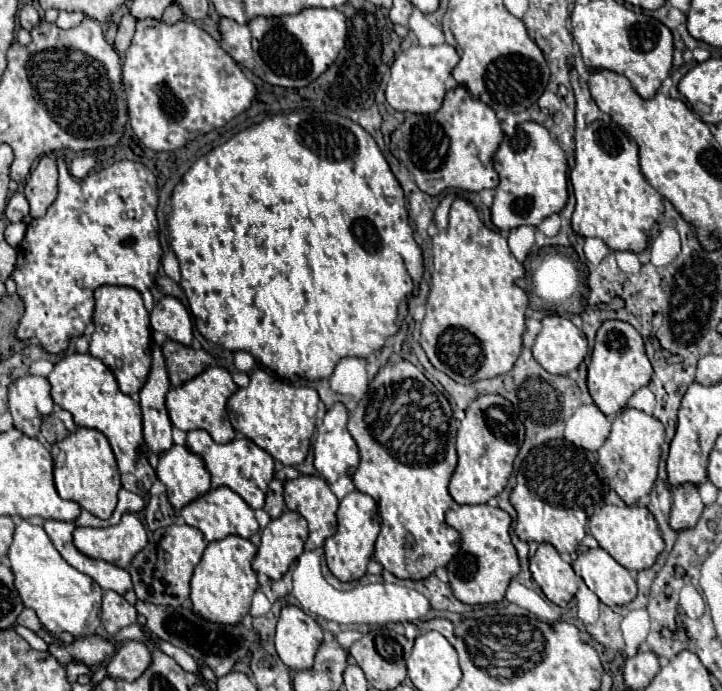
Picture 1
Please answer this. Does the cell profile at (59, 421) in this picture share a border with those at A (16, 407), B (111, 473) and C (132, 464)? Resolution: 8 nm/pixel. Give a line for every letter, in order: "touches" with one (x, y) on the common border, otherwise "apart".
A: touches (43, 420)
B: touches (64, 437)
C: touches (69, 413)

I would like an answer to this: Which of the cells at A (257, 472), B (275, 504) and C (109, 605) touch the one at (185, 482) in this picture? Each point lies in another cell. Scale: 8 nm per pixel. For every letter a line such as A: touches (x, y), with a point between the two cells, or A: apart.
A: touches (203, 463)
B: apart
C: apart

